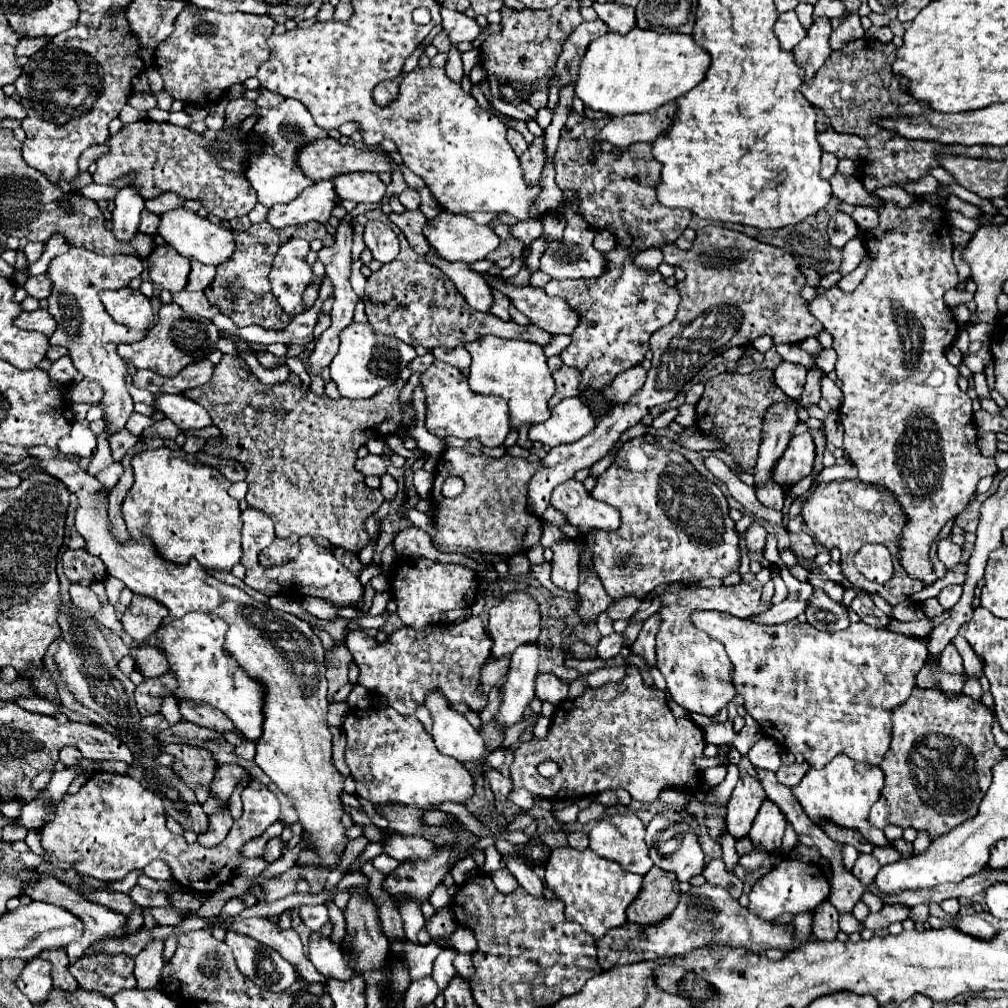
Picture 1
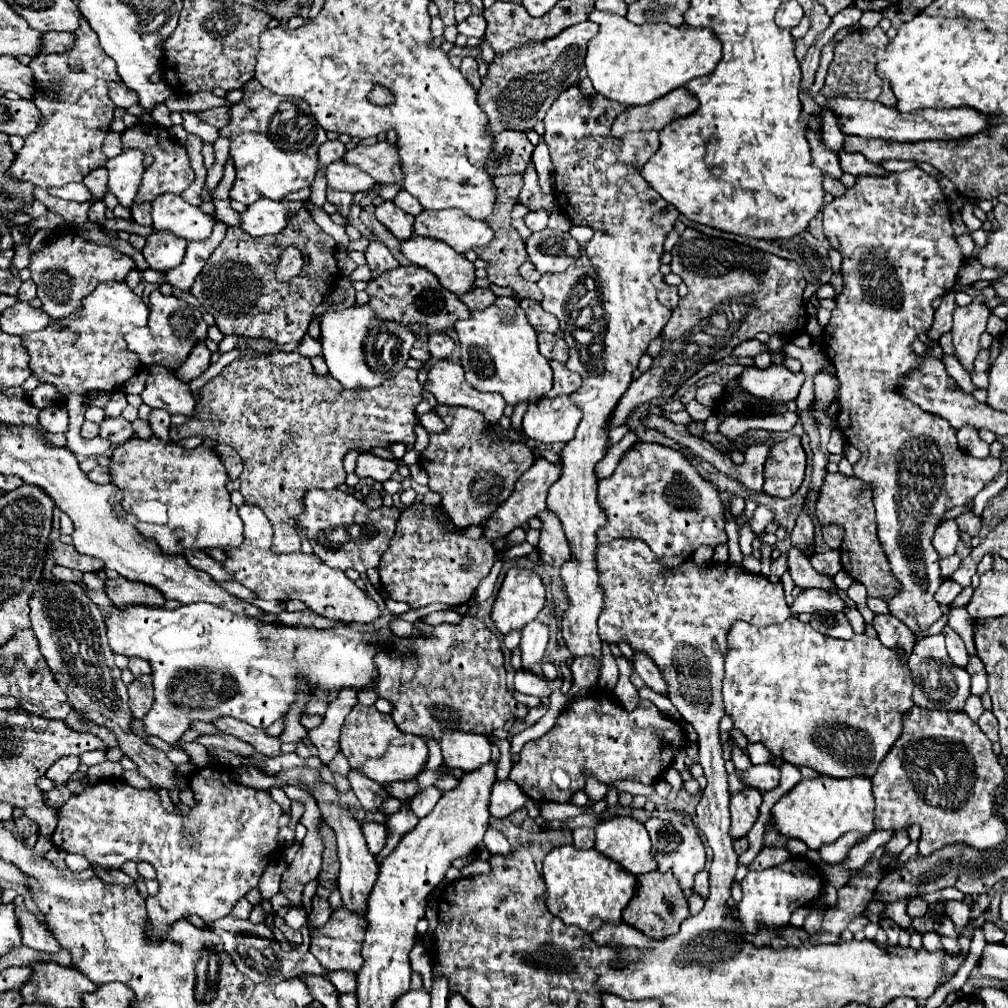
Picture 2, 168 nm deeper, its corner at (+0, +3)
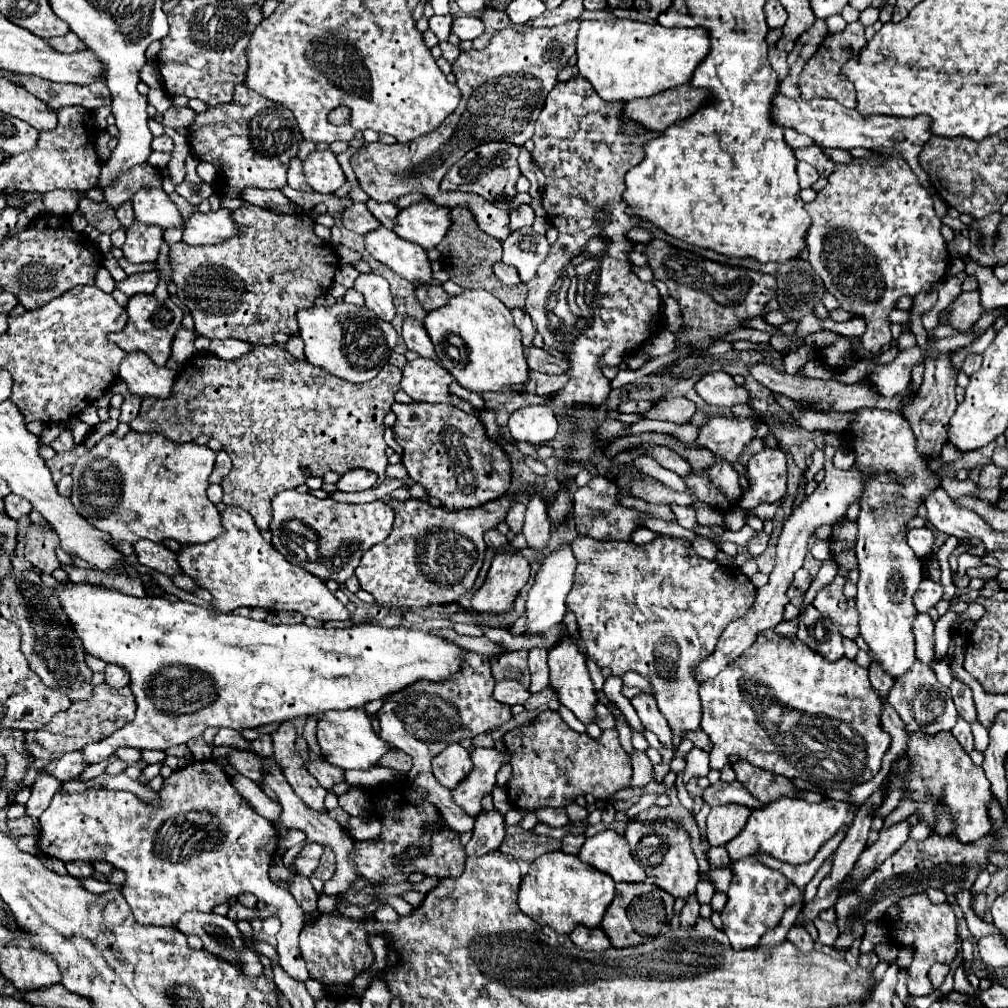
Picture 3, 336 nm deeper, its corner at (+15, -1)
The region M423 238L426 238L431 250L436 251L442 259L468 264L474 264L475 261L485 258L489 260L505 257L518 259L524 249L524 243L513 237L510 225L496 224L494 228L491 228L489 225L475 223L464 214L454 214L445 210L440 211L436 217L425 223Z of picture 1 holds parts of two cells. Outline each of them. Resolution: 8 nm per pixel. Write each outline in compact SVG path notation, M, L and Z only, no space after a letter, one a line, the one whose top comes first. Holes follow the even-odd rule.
M442 210L436 217L430 219L423 227L423 238L429 243L431 250L448 261L462 261L474 264L475 261L488 258L489 254L498 248L500 239L489 225L479 225L464 214L454 214Z
M496 224L493 228L494 233L498 235L500 244L498 248L489 254L489 260L511 257L513 260L518 259L522 255L524 243L513 237L511 226L506 224Z

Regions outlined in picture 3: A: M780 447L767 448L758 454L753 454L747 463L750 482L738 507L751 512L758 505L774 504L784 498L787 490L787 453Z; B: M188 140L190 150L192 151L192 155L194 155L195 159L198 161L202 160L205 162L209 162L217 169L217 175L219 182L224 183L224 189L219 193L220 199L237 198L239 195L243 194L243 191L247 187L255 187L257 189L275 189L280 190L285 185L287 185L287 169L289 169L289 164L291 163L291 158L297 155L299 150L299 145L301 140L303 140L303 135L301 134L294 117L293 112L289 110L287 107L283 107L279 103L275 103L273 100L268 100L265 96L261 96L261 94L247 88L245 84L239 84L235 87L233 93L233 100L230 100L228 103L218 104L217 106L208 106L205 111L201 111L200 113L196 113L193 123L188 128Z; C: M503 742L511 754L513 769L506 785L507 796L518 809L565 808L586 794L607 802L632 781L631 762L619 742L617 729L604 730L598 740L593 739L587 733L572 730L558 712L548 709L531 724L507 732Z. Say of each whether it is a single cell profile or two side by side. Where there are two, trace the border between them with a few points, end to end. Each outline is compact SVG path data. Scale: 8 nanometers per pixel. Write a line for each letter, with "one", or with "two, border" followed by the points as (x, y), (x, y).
A: one
B: one
C: one

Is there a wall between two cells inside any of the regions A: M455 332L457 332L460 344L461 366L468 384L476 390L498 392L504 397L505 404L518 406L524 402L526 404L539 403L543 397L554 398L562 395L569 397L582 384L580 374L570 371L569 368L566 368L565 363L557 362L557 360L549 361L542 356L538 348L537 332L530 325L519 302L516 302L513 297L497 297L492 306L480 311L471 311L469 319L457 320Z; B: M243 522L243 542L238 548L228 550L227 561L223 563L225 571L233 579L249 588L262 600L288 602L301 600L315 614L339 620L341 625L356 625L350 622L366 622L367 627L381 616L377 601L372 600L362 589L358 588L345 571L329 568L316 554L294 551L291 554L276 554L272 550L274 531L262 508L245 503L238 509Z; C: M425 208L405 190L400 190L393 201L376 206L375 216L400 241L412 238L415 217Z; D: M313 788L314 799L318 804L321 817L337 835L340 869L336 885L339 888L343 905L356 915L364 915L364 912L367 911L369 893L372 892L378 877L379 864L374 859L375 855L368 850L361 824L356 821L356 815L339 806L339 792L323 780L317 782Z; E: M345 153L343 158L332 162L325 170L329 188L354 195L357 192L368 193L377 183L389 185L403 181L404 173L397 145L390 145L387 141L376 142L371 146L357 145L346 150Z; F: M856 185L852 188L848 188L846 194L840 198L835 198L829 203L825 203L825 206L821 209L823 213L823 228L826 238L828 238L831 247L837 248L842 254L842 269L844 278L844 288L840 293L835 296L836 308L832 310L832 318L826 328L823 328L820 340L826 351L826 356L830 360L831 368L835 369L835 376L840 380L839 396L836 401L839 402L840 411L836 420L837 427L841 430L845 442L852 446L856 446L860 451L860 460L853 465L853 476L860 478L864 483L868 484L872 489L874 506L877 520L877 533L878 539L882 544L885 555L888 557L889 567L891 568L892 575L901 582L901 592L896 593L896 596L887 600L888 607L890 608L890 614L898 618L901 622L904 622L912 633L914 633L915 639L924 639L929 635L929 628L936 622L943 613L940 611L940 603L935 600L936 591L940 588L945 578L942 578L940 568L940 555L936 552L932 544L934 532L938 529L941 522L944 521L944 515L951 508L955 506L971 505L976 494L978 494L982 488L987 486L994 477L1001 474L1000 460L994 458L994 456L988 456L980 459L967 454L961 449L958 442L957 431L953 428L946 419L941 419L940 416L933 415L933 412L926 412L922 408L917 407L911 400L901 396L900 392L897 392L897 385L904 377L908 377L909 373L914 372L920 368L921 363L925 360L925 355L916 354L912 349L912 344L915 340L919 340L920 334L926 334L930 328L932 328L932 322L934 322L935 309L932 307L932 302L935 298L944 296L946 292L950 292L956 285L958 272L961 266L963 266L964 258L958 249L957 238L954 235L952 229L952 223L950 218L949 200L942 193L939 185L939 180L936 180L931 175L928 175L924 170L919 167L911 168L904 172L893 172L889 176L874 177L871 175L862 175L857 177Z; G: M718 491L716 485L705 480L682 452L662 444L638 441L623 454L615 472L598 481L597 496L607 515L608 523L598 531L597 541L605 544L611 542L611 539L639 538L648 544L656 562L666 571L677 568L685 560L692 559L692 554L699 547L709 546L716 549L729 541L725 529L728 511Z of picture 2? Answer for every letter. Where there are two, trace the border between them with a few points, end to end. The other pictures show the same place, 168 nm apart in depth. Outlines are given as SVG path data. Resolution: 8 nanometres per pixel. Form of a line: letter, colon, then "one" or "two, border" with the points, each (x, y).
A: two, border (549, 361), (552, 373), (552, 387), (545, 396)
B: one
C: two, border (393, 200), (398, 207), (414, 217)
D: one
E: two, border (340, 159), (365, 171), (376, 183)
F: one
G: one

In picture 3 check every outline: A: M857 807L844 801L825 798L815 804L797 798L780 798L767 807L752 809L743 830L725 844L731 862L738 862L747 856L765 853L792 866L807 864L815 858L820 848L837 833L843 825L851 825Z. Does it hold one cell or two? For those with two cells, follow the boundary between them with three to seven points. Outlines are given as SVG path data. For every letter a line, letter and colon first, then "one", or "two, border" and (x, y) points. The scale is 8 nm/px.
A: one

